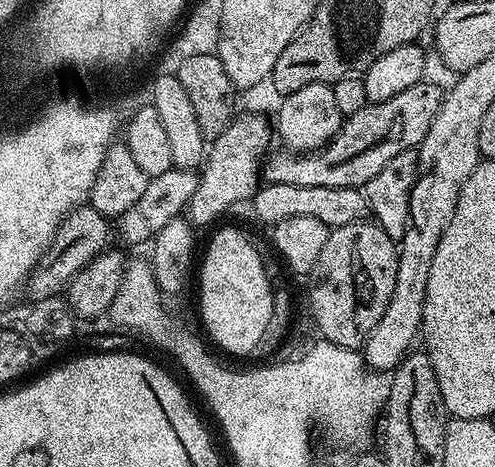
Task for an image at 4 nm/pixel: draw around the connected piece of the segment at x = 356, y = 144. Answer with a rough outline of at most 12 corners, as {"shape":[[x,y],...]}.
{"shape":[[421,81],[347,116],[317,151],[273,150],[263,182],[363,188],[419,148],[443,99]]}

